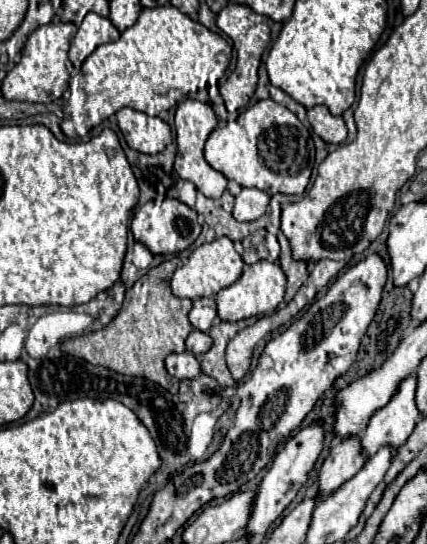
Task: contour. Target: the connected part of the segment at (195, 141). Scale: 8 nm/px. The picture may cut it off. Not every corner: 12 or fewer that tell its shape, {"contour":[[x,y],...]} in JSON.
{"contour":[[185,100],[175,112],[175,170],[207,198],[227,178],[203,158],[217,126],[209,104]]}

